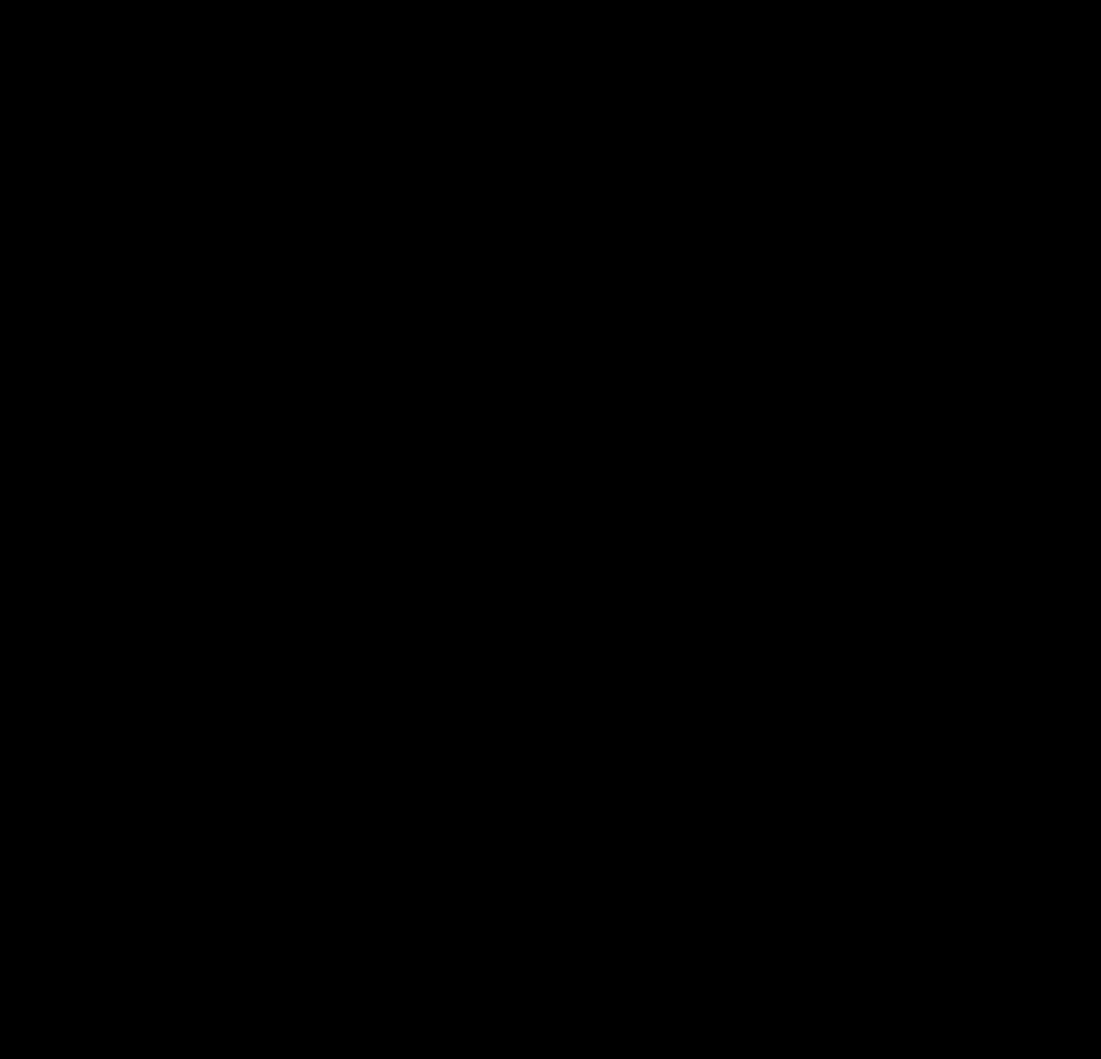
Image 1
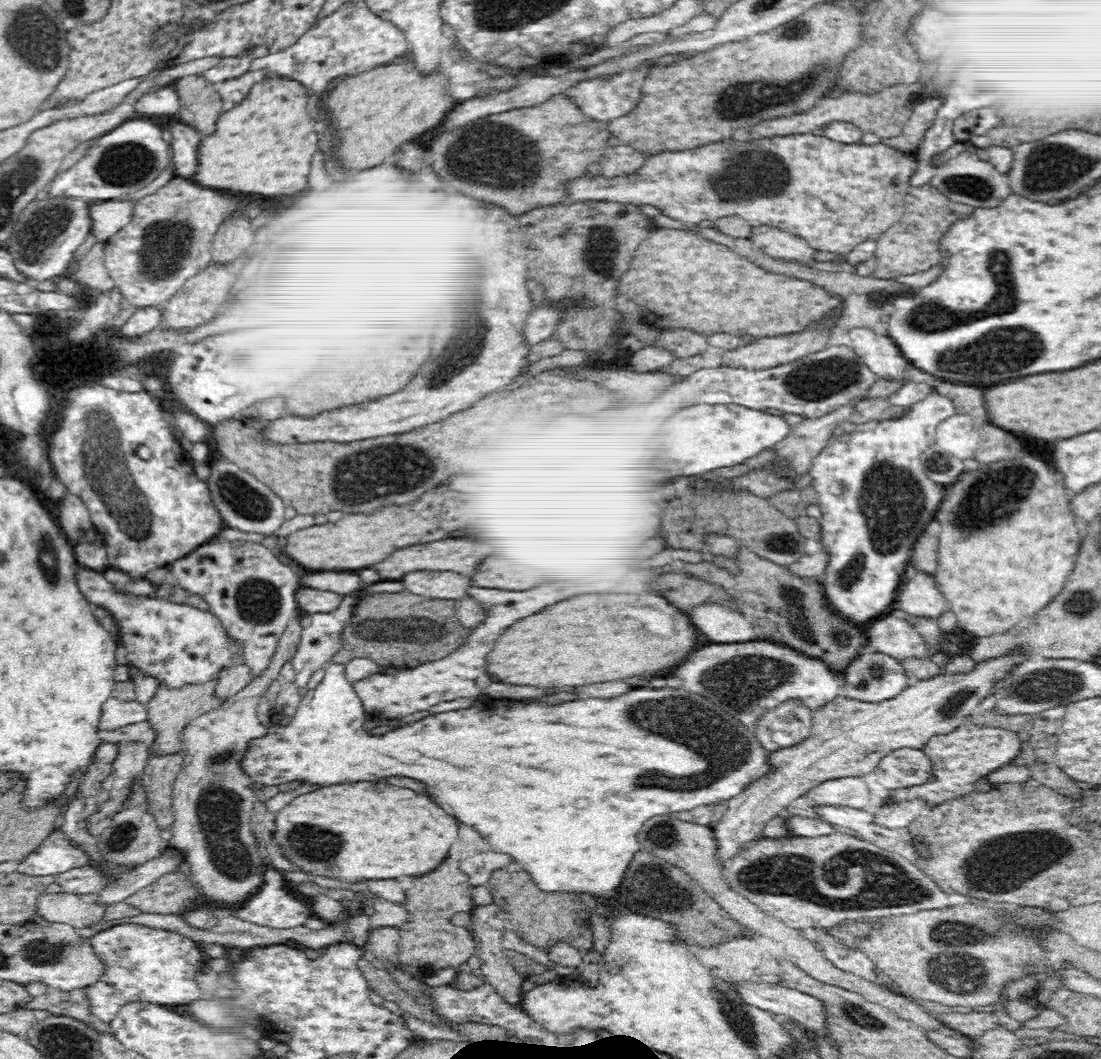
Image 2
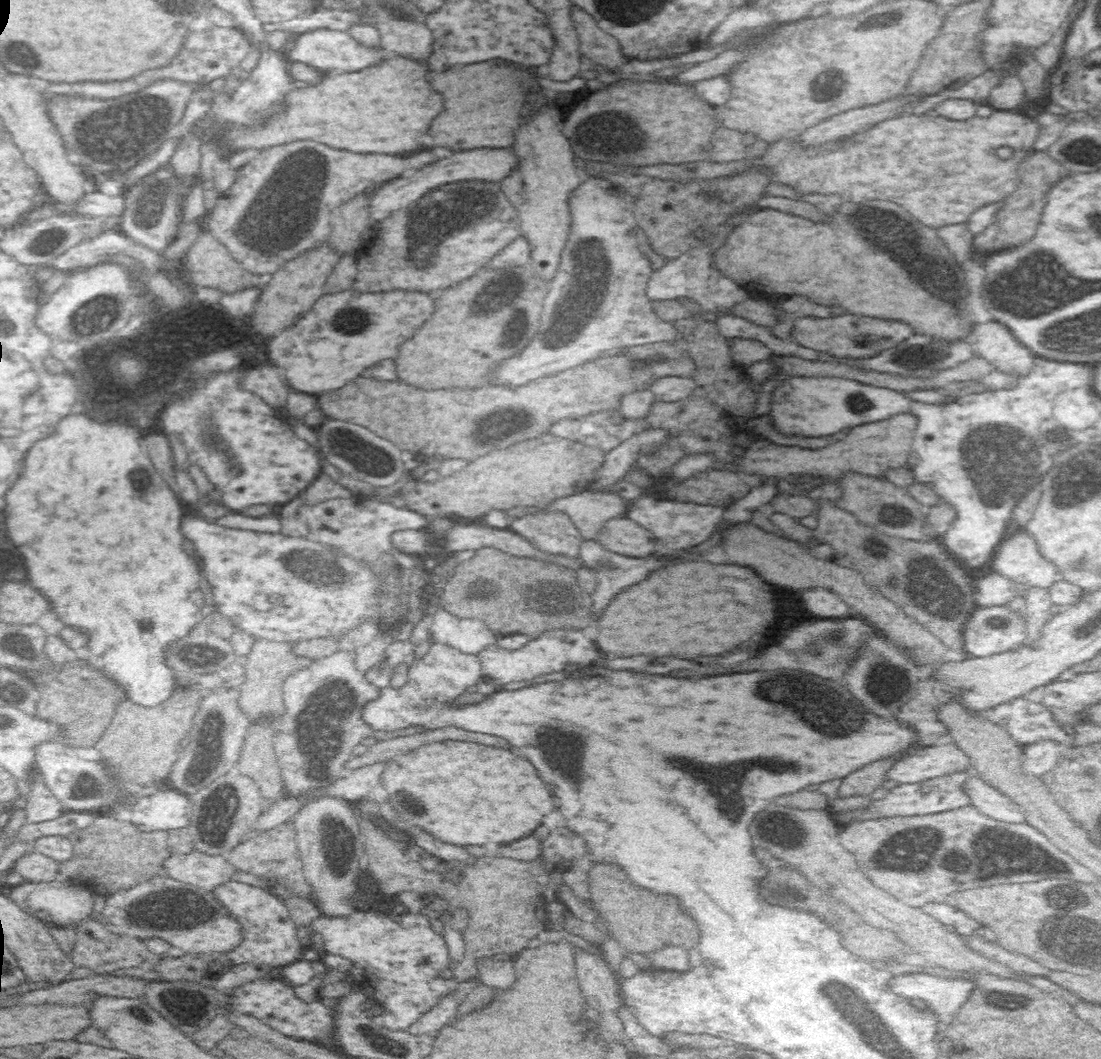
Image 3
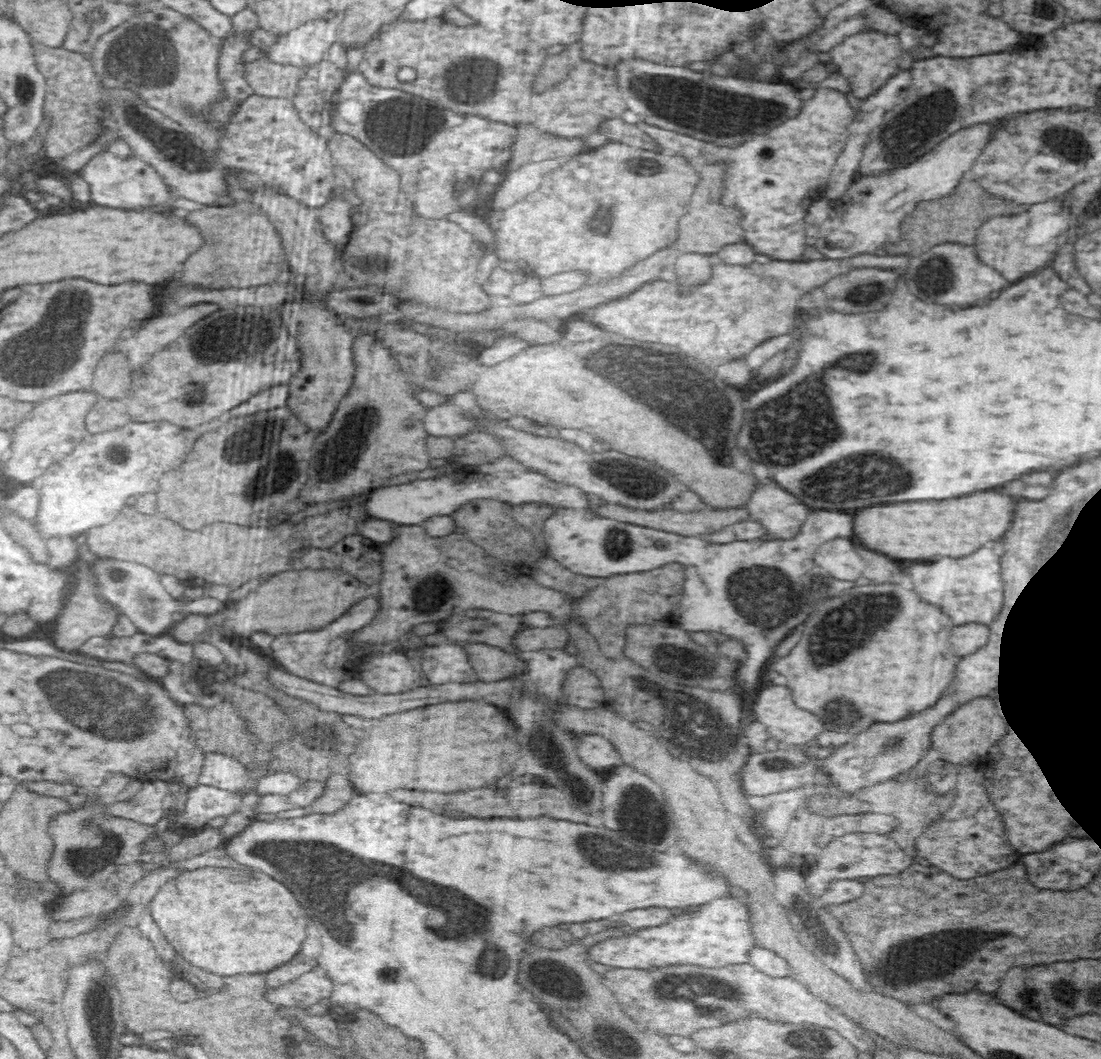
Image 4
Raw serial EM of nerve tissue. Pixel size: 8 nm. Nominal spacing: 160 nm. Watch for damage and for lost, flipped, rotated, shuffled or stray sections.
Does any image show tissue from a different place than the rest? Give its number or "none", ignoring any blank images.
none

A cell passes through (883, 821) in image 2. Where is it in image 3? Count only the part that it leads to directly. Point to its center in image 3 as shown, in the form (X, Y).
(1039, 758)

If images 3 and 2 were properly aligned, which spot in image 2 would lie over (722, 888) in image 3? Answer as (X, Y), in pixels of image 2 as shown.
(613, 898)

